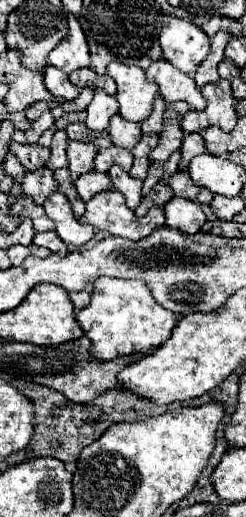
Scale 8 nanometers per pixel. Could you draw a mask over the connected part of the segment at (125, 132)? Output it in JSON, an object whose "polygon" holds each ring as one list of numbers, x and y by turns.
{"polygon":[[116,114,112,120,110,120,110,136,112,136,112,142,116,146,122,146,122,148,134,148,140,138,142,138,142,128,140,124,134,124,134,122,128,122,124,120,120,114]]}

